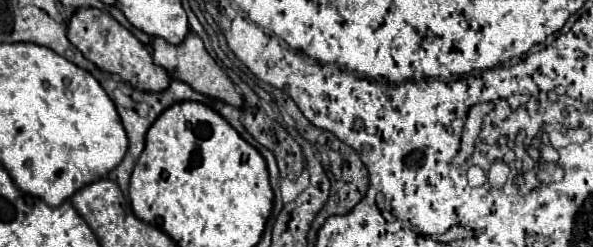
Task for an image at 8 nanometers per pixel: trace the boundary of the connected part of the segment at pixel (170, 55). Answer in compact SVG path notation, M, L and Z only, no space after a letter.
M189 33L181 45L171 45L161 37L153 39L153 61L155 61L155 65L163 67L171 79L179 79L179 81L187 83L191 89L195 89L207 97L213 97L213 99L229 103L237 109L243 109L243 97L235 91L235 85L231 83L231 79L215 63L215 59L207 53L203 41L195 33Z

